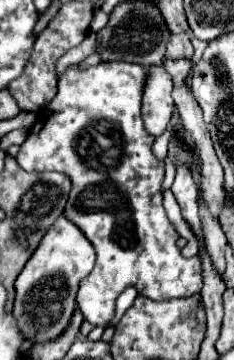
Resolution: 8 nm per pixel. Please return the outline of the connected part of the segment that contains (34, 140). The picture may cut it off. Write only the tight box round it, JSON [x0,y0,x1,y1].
[17,62,203,326]

